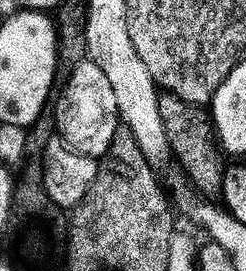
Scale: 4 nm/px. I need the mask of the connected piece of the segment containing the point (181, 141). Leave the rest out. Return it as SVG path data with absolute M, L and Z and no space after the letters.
M163 93L158 99L160 120L164 120L166 129L166 144L169 153L174 154L176 161L182 165L184 173L190 177L190 182L203 194L203 199L214 200L221 195L222 181L226 175L224 154L220 149L211 119L205 109L189 106L186 102L171 94Z

